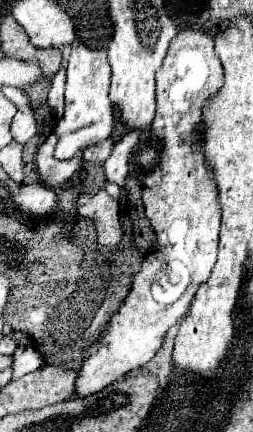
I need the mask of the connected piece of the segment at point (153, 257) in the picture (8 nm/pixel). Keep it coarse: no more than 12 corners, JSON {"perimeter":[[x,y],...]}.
{"perimeter":[[204,30],[156,72],[142,184],[156,242],[86,350],[76,396],[142,368],[216,264],[220,206],[202,102],[222,86]]}

